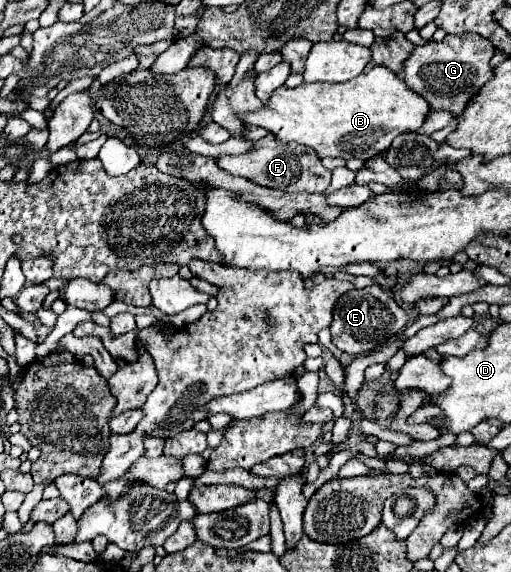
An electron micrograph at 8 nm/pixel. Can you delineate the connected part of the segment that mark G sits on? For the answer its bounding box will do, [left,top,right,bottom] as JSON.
[404,34,494,118]

